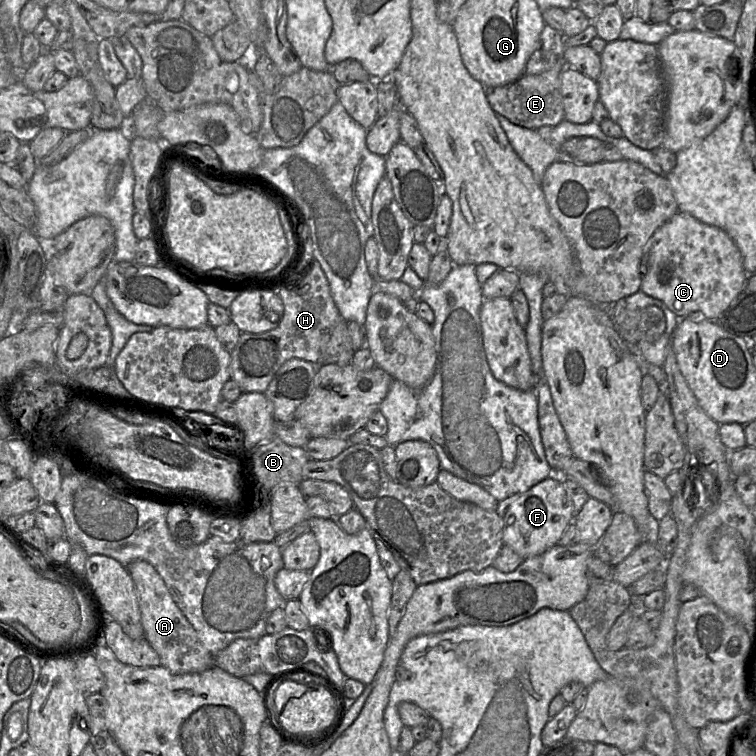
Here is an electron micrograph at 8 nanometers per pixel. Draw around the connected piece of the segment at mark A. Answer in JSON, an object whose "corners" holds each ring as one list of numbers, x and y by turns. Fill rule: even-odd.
{"corners":[[133,561,125,567,135,586,144,638,159,655,160,666,173,674,200,673,212,668,214,656,203,646,156,569,147,561]]}

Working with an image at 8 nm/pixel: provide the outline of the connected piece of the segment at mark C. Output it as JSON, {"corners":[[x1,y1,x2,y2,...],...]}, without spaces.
{"corners":[[678,211,645,246,641,276,640,290,661,300,679,319,696,316,716,321,742,291,748,273,739,248,726,231]]}

